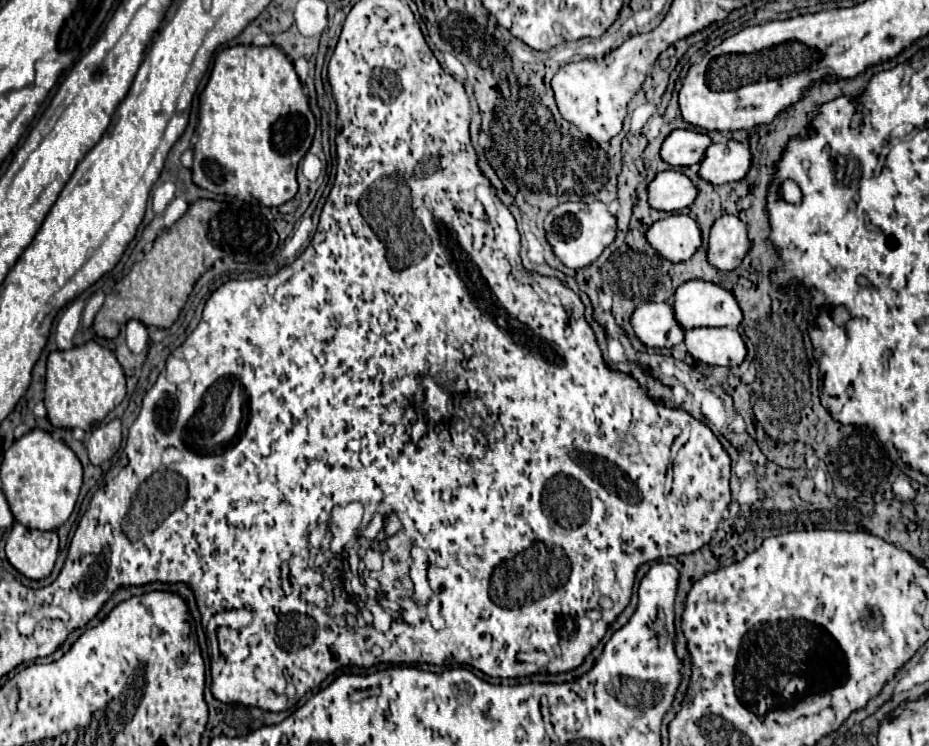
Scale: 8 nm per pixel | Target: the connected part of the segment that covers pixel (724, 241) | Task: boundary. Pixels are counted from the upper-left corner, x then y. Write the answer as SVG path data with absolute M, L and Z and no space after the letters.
M724 215L714 223L708 245L710 263L718 269L730 271L736 269L748 255L748 247L752 247L752 241L742 219L736 219L736 215Z

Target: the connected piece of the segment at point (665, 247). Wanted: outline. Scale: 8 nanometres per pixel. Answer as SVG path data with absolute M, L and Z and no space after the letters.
M672 213L670 217L656 221L648 233L648 243L666 259L678 263L690 259L702 245L700 225L686 213Z

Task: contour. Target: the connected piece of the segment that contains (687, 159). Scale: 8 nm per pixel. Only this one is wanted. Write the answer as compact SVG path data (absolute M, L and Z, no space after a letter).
M676 129L662 143L660 155L674 167L692 167L700 165L700 159L704 159L704 151L708 151L710 145L712 139L708 133Z

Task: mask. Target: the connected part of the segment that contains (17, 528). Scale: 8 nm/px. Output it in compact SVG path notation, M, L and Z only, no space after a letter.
M14 523L6 541L8 561L28 579L48 577L58 559L58 549L56 531L28 529L22 523Z

